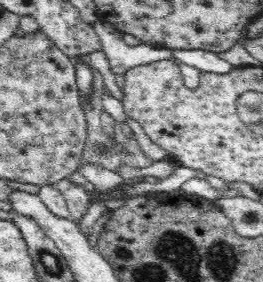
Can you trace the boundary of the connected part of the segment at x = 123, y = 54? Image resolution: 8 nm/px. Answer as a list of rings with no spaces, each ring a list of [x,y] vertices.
[[[98,20],[93,27],[95,27],[97,35],[104,38],[103,53],[107,53],[107,57],[113,65],[113,71],[119,76],[127,74],[129,70],[133,70],[137,66],[147,66],[147,64],[161,62],[161,60],[178,62],[173,51],[168,48],[151,48],[146,44],[138,47],[128,46],[122,39],[123,34],[103,20]]]

